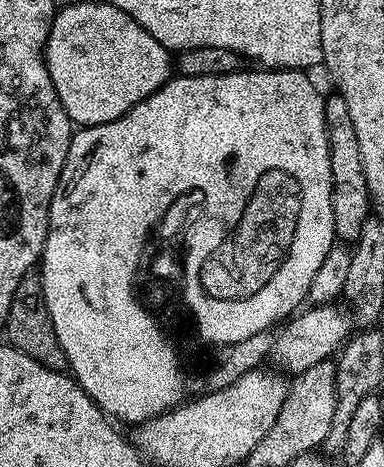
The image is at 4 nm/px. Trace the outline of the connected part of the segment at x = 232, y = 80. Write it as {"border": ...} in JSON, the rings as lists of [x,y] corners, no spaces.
{"border":[[[264,67],[254,70],[254,73],[238,71],[214,77],[174,76],[166,81],[163,87],[159,87],[159,91],[131,107],[129,113],[111,123],[78,128],[71,139],[71,147],[67,151],[67,159],[63,163],[63,171],[55,187],[55,195],[51,199],[49,230],[39,262],[43,299],[47,303],[51,327],[55,327],[59,347],[63,347],[69,360],[68,372],[73,380],[105,414],[118,422],[126,421],[129,427],[142,425],[144,421],[167,413],[179,404],[177,381],[182,380],[183,374],[173,370],[173,353],[169,353],[169,345],[161,341],[161,333],[157,333],[157,329],[149,325],[149,317],[145,317],[145,313],[141,313],[141,309],[133,305],[133,297],[129,297],[129,277],[133,277],[133,265],[137,265],[137,249],[141,249],[141,237],[145,237],[145,229],[153,225],[153,217],[157,217],[157,213],[161,213],[161,209],[169,205],[169,197],[177,197],[177,193],[181,193],[181,189],[189,189],[189,185],[201,185],[201,189],[205,189],[205,197],[209,197],[209,209],[205,209],[203,235],[189,240],[187,280],[189,305],[193,305],[197,321],[201,321],[201,333],[205,333],[205,343],[213,347],[230,345],[232,341],[239,339],[251,339],[251,335],[266,332],[273,327],[269,325],[275,324],[276,321],[284,322],[298,308],[296,305],[308,298],[311,279],[315,279],[319,263],[323,263],[327,251],[335,244],[331,215],[331,159],[325,130],[325,97],[313,86],[313,81],[309,78],[312,76],[308,72],[300,69]]]}

